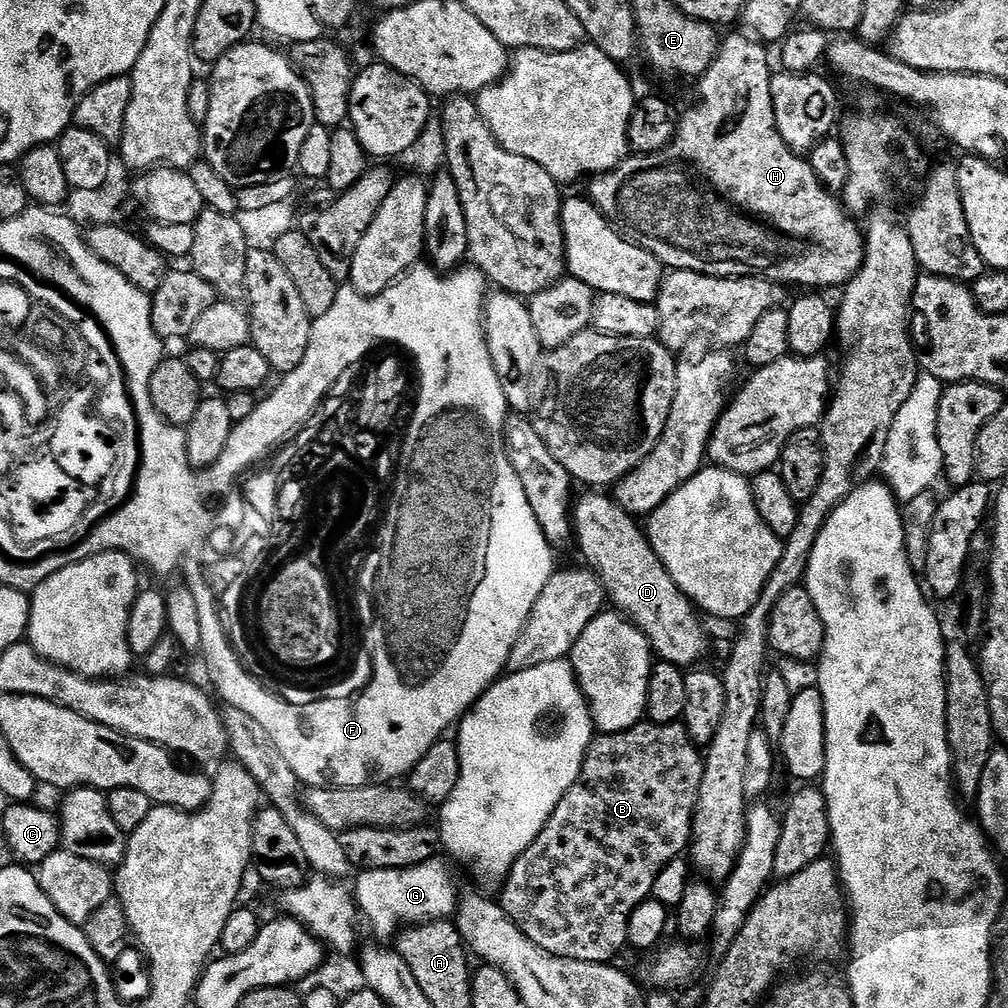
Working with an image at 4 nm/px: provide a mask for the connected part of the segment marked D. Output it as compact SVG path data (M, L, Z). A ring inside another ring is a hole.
M592 490L589 493L589 496L584 496L581 500L579 497L574 504L574 540L577 545L580 543L581 554L589 560L585 561L591 565L596 575L603 581L607 599L611 603L613 600L617 604L613 605L633 624L642 629L648 641L652 643L653 653L660 660L681 666L699 665L703 661L700 659L703 658L704 651L710 645L710 639L704 632L701 617L692 601L676 585L674 578L670 578L666 566L652 549L652 543L648 541L645 529L641 525L640 528L636 525L639 524L637 517L622 510L622 506L616 503L611 495L600 490Z

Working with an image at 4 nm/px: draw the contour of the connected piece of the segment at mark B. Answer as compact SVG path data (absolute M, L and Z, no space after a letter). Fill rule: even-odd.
M641 722L635 724L630 730L625 732L610 732L600 734L588 745L588 750L584 754L584 765L580 771L580 779L558 802L554 814L546 822L546 826L538 834L534 843L522 853L514 862L514 866L508 871L506 879L503 881L504 893L498 896L498 903L506 910L506 914L534 942L534 946L542 946L550 954L558 954L558 958L574 958L578 962L598 962L607 964L615 961L616 955L628 944L628 927L630 918L634 914L636 907L652 895L652 887L658 878L658 874L669 864L677 859L680 852L689 847L692 840L692 819L696 813L696 803L700 797L700 787L702 786L702 774L704 773L704 756L701 749L692 741L688 731L684 729L683 723L674 724L653 724L651 722Z

